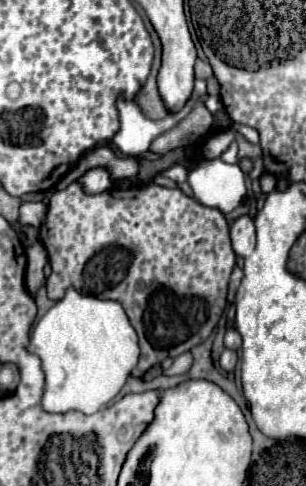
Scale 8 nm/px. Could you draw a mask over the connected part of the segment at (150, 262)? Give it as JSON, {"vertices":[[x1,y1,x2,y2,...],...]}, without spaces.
{"vertices":[[74,182,66,190,60,190,60,192,52,194,50,204,48,204,46,220,40,226,40,242,46,246,50,266,52,266,52,274,46,280,50,300,60,300,68,288,74,288,80,294,96,296,96,298,102,298,102,300,116,300,116,302,120,302,124,306,124,310,126,310,126,314,130,318,130,324,134,326,134,330,136,330,136,334,140,338,140,362,132,370,134,378,142,378,144,372,150,366,162,362,164,358,168,358,168,356,176,358,182,352,188,352,194,346,202,344,212,334,212,330,216,328,216,324,222,318,222,312,224,312,224,306,226,306,226,296,228,296,228,280,230,280,232,268,236,264,236,254,234,254,232,244,230,244,230,226,226,222,226,216,220,210,202,206,198,200,186,196,180,188,164,188,164,186,158,186,158,184,148,184,148,186,142,186,142,188,130,188,130,190,112,188,112,192,86,194,82,190,82,184]]}

